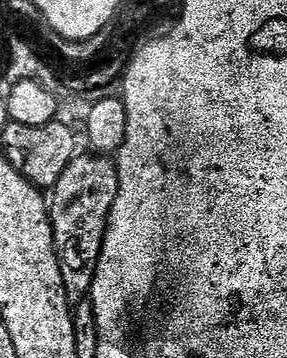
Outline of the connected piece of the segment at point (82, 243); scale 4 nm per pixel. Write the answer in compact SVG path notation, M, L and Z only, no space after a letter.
M79 154L72 162L68 162L68 170L60 174L60 182L56 182L48 196L60 278L64 278L64 294L72 306L87 303L96 270L100 266L106 228L110 224L112 206L118 193L117 163L106 154L89 155Z

